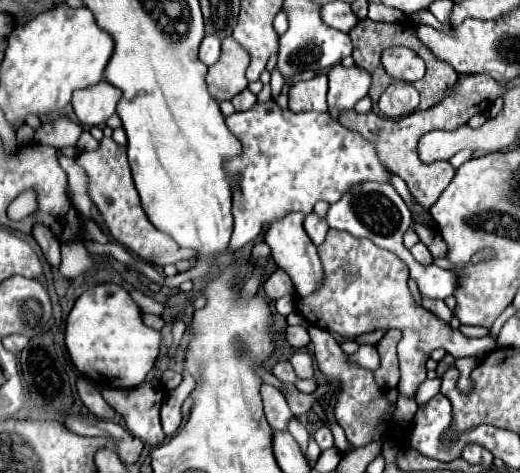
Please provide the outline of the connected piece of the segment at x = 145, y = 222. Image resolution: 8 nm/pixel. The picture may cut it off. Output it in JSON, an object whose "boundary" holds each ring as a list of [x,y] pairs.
{"boundary":[[[102,138],[100,146],[96,150],[80,152],[76,162],[86,170],[88,178],[90,178],[90,186],[88,186],[90,198],[96,204],[96,208],[100,210],[100,214],[116,242],[126,246],[130,252],[134,252],[148,264],[166,266],[166,264],[176,264],[178,260],[194,258],[194,250],[186,250],[186,248],[178,246],[168,234],[160,232],[144,214],[132,174],[130,174],[126,146],[118,146],[112,138]]]}

